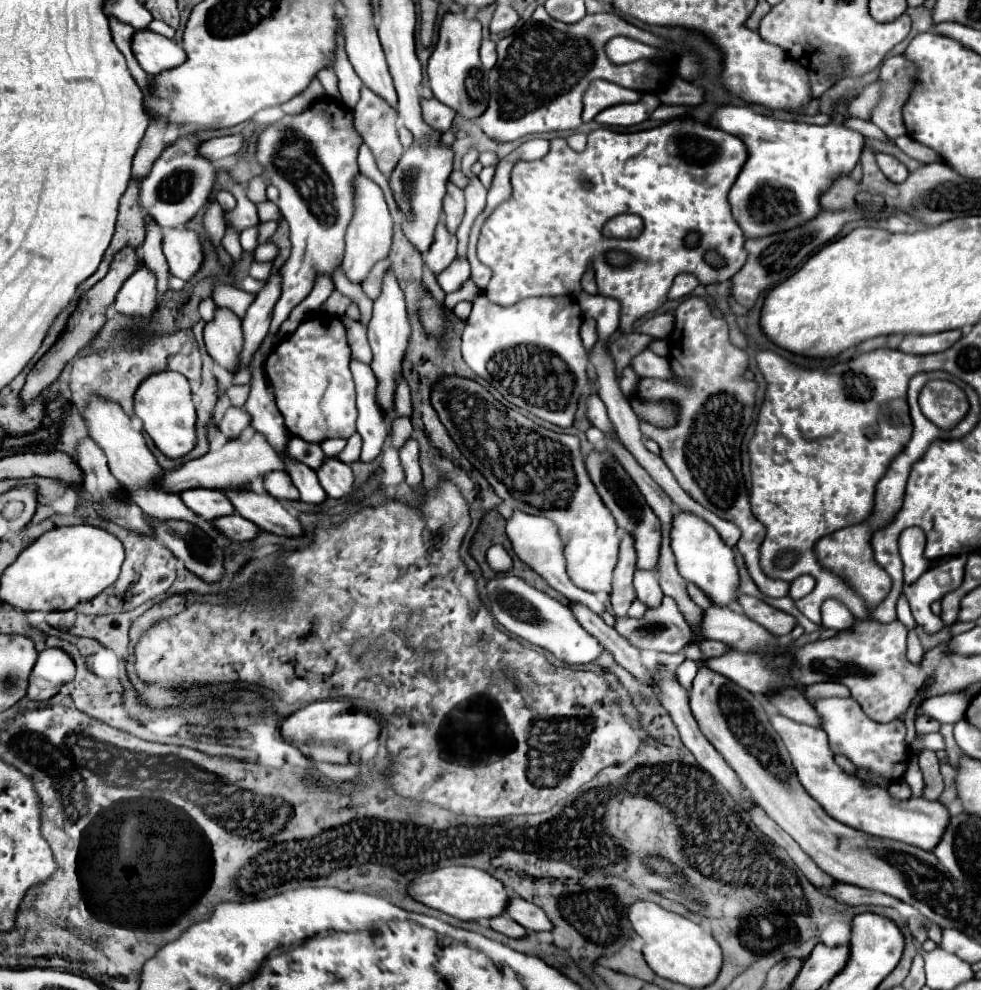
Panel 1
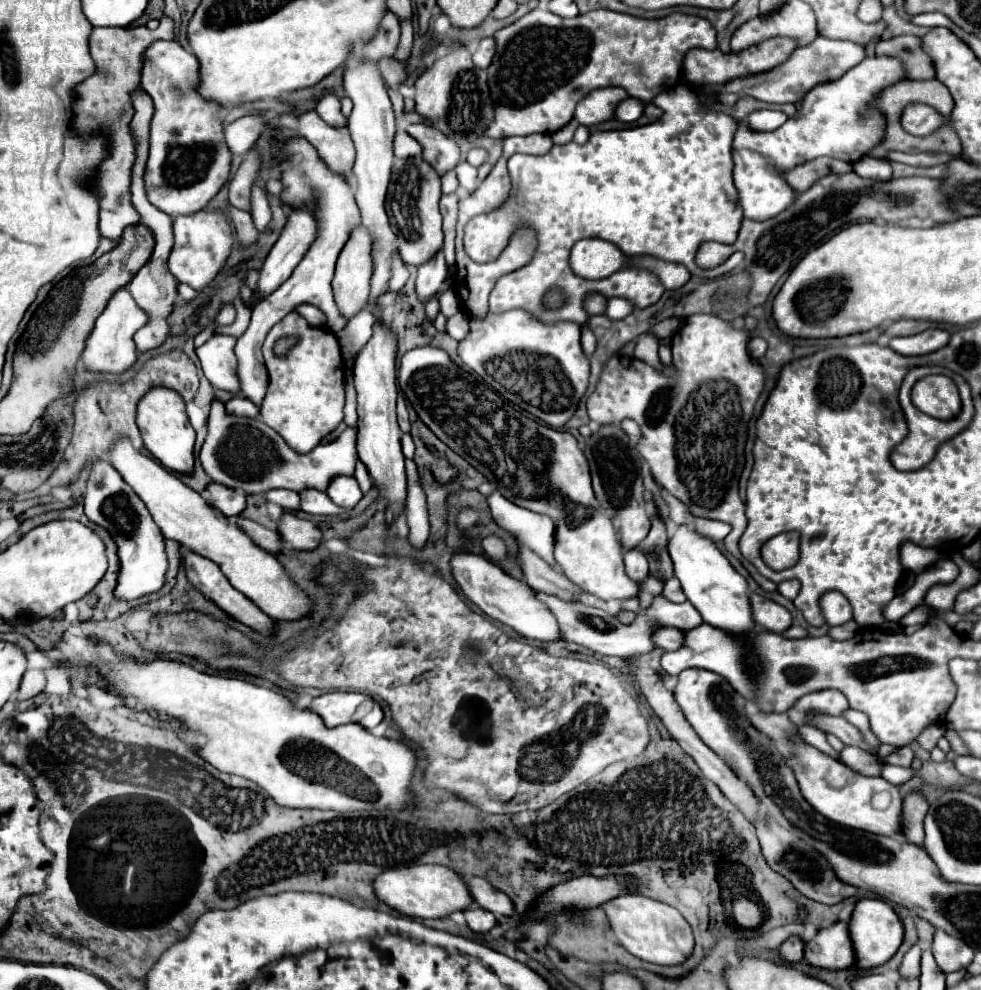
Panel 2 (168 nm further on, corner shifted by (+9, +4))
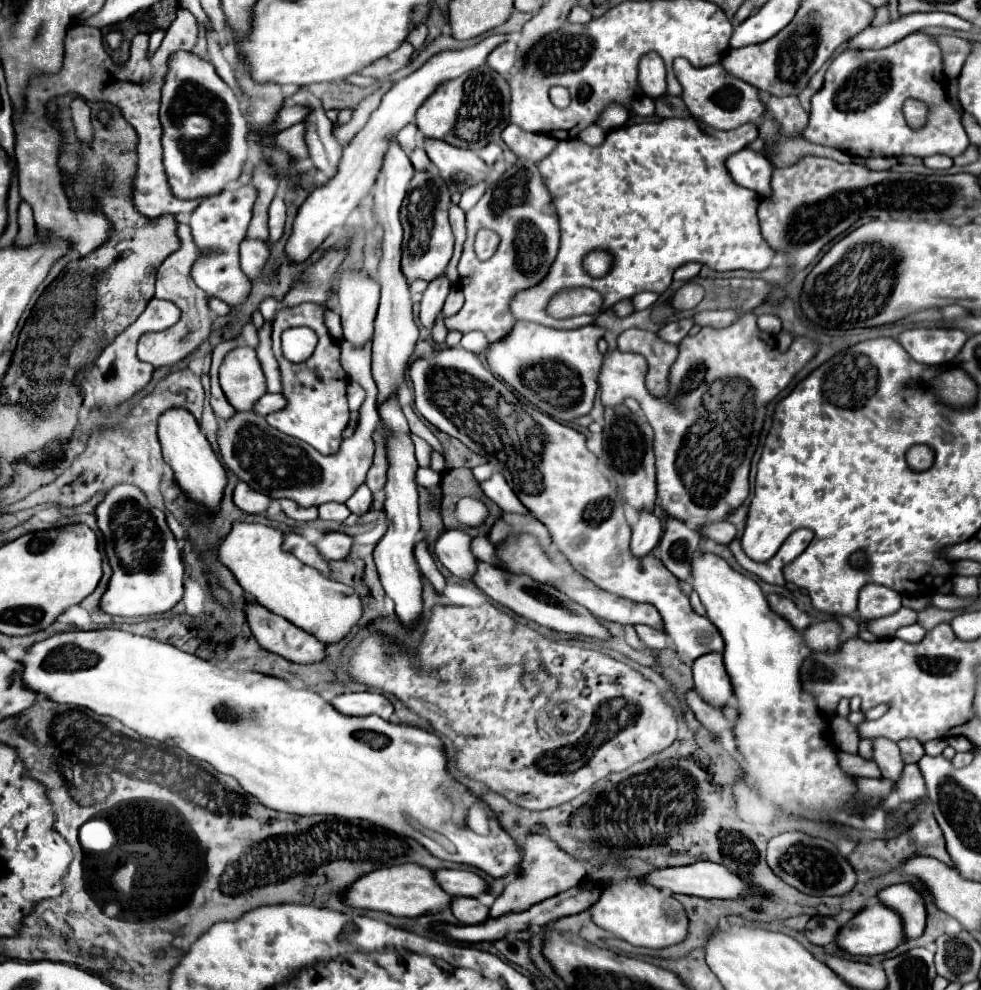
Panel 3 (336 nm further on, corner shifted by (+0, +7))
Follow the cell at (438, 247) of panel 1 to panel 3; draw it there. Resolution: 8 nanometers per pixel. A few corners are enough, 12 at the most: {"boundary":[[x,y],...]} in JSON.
{"boundary":[[447,276],[429,282],[421,322],[431,328],[451,290]]}

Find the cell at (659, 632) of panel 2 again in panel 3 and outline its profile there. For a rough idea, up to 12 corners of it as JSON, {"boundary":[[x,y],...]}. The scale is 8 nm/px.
{"boundary":[[535,536],[497,546],[507,570],[567,592],[601,620],[663,630],[655,606],[597,588],[541,550]]}

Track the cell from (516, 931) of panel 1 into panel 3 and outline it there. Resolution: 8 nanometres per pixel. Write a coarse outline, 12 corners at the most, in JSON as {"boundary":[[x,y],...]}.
{"boundary":[[455,898],[451,910],[459,924],[481,924],[489,908],[477,898]]}

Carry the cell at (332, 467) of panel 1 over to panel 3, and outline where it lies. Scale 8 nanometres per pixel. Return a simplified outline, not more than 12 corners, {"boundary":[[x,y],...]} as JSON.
{"boundary":[[361,484],[345,504],[353,514],[365,514],[373,500]]}

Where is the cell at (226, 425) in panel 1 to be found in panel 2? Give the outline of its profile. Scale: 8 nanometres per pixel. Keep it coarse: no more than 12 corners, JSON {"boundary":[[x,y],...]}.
{"boundary":[[234,397],[226,411],[242,417],[258,417],[260,407],[246,397]]}

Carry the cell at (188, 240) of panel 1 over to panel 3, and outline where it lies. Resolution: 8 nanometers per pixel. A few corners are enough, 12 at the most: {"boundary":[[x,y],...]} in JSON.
{"boundary":[[227,184],[191,214],[195,284],[229,306],[249,278],[239,244],[255,190]]}

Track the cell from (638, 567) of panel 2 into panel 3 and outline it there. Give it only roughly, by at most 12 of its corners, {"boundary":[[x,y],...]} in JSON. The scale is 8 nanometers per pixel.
{"boundary":[[641,512],[633,526],[631,552],[645,558],[661,538],[661,520]]}

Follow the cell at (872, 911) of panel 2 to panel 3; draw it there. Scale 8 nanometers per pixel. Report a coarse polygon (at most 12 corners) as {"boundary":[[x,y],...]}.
{"boundary":[[911,884],[877,894],[899,914],[905,940],[923,934],[925,904]]}

